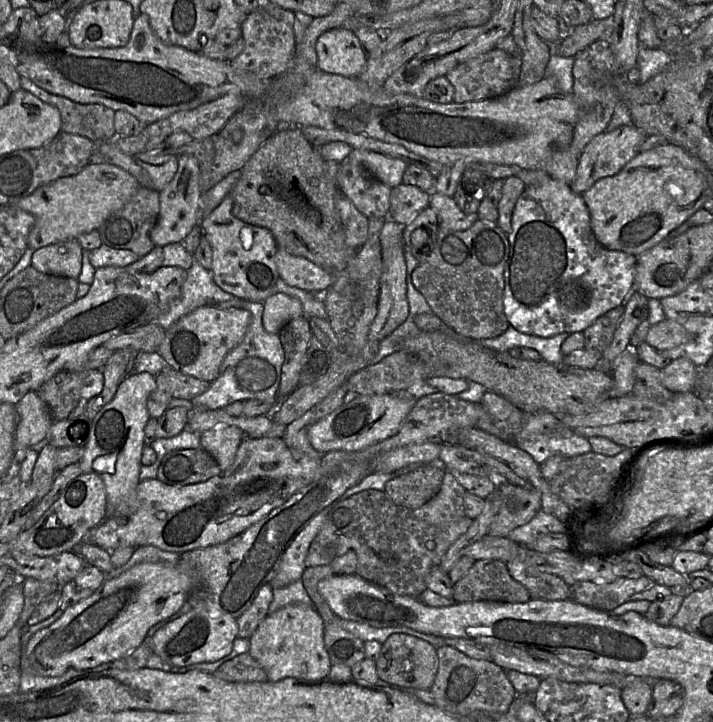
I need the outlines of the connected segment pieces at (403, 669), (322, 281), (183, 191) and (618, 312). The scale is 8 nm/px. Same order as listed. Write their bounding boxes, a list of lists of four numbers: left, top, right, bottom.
[[376,634,438,690],[275,248,335,293],[150,155,202,247],[584,304,624,351]]

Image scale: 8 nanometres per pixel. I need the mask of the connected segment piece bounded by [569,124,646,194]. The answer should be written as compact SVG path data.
M634 124L621 125L612 131L603 131L595 135L579 155L576 175L569 184L570 189L582 194L597 180L618 173L640 150L646 135Z

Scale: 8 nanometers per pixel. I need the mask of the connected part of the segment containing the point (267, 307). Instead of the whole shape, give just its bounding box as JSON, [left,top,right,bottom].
[263,292,304,334]

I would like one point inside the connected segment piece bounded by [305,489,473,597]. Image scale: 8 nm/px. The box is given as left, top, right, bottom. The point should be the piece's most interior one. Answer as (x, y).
(395, 550)

